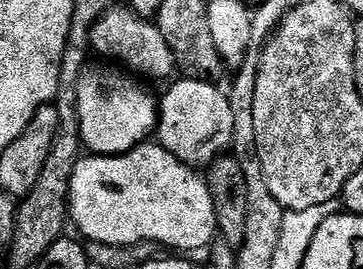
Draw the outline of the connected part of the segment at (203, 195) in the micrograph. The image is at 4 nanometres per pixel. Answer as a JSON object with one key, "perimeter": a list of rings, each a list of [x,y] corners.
{"perimeter":[[[153,141],[146,142],[125,155],[90,154],[88,157],[81,158],[75,165],[75,173],[71,177],[71,185],[69,186],[69,215],[71,216],[72,226],[74,223],[86,235],[85,239],[88,242],[101,242],[103,245],[131,246],[135,245],[136,242],[157,242],[162,248],[174,247],[177,250],[174,252],[184,253],[187,250],[199,249],[200,247],[208,248],[218,234],[215,205],[211,201],[211,193],[204,178],[194,168],[188,167],[186,163],[174,157],[166,147]]]}

